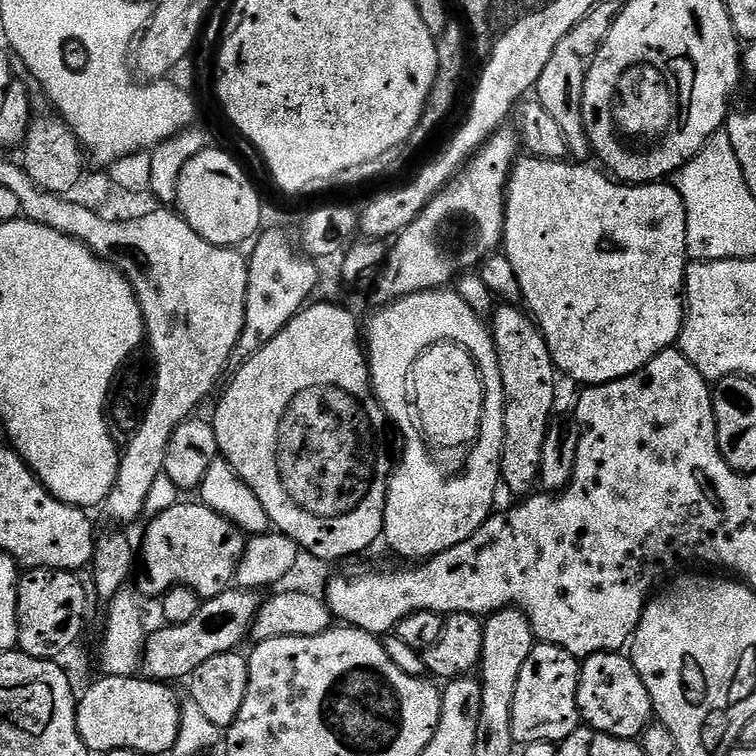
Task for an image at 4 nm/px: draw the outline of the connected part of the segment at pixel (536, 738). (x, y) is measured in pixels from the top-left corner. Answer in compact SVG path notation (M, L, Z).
M536 643L530 658L518 674L518 690L514 690L512 707L512 739L517 745L546 742L561 745L565 738L581 727L578 710L578 682L581 661L557 644Z

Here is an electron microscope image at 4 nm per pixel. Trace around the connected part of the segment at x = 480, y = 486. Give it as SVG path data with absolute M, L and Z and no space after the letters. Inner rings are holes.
M442 287L431 292L415 292L381 308L384 309L369 322L368 328L366 324L366 355L372 389L384 415L395 427L397 424L406 428L414 440L413 448L405 450L404 461L397 468L395 465L390 476L382 540L408 562L423 562L466 542L493 515L496 487L499 489L502 484L502 378L489 325L462 302L459 291ZM432 340L444 340L444 344L432 344Z

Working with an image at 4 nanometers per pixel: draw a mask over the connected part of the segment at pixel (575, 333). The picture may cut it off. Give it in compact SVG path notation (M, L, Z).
M520 158L512 165L512 175L508 177L508 191L504 201L503 255L507 256L514 274L518 274L518 286L523 303L533 320L540 326L540 333L548 344L557 369L564 372L580 386L605 384L618 378L632 376L642 366L646 366L659 352L665 352L679 341L686 311L686 281L688 279L688 243L686 242L686 206L682 194L668 182L634 184L617 182L599 167L588 168L584 162L562 160L537 160Z

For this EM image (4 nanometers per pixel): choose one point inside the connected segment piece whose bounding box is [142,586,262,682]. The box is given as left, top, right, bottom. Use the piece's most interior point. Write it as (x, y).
(173, 653)

